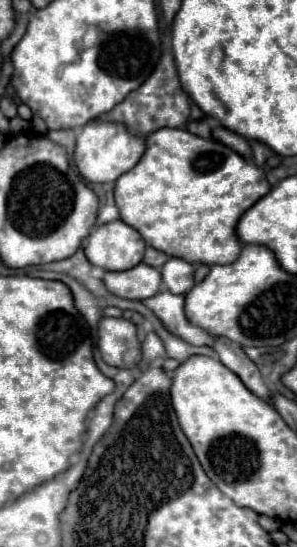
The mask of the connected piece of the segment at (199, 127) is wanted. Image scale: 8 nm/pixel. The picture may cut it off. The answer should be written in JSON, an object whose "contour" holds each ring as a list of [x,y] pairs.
{"contour":[[[206,119],[190,121],[190,123],[188,123],[188,131],[194,133],[194,135],[200,135],[200,137],[204,137],[204,139],[210,137],[210,125],[206,123]]]}

